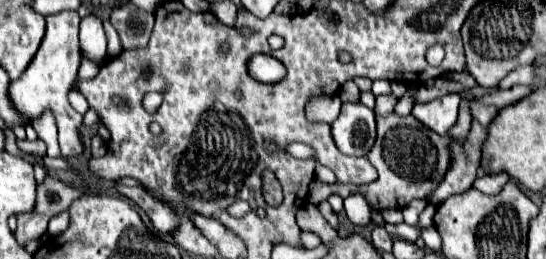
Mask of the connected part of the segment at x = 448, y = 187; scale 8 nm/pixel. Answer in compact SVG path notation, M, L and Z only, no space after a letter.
M473 120L471 130L463 142L451 144L451 162L449 170L443 178L443 182L435 188L435 192L429 194L429 204L441 204L451 194L465 192L473 186L477 178L477 168L481 160L481 148L483 140L487 138L487 128L481 126L477 120Z

